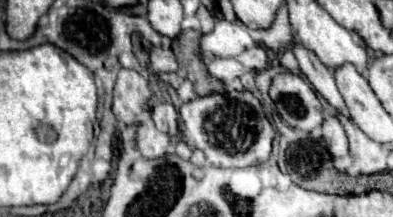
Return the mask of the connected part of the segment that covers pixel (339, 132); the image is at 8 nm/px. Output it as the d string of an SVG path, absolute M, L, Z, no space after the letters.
M326 117L324 125L322 125L322 141L328 149L328 153L332 155L332 159L340 159L344 157L344 149L348 149L348 139L346 139L346 133L340 125L340 121L336 117Z

